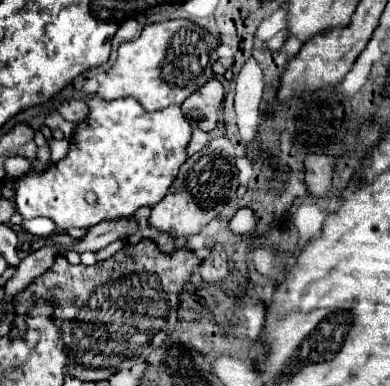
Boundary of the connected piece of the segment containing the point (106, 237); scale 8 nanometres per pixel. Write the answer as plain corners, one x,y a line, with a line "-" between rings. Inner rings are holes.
125,217
125,219
117,219
117,221
101,221
97,225
93,225
89,229
89,233
81,239
79,245
75,245
73,249
83,253
83,251
99,251
103,247
107,247
109,243
117,241
119,237
127,239
129,235
139,231
139,223
135,217

